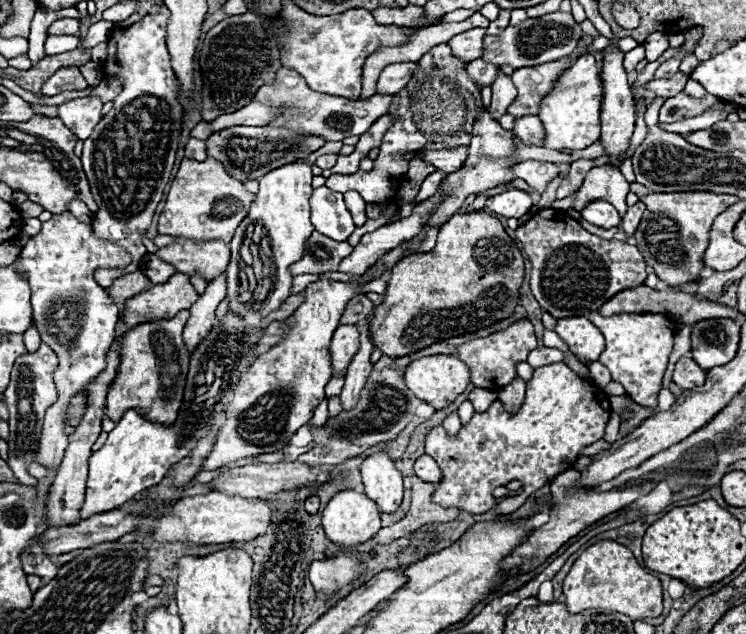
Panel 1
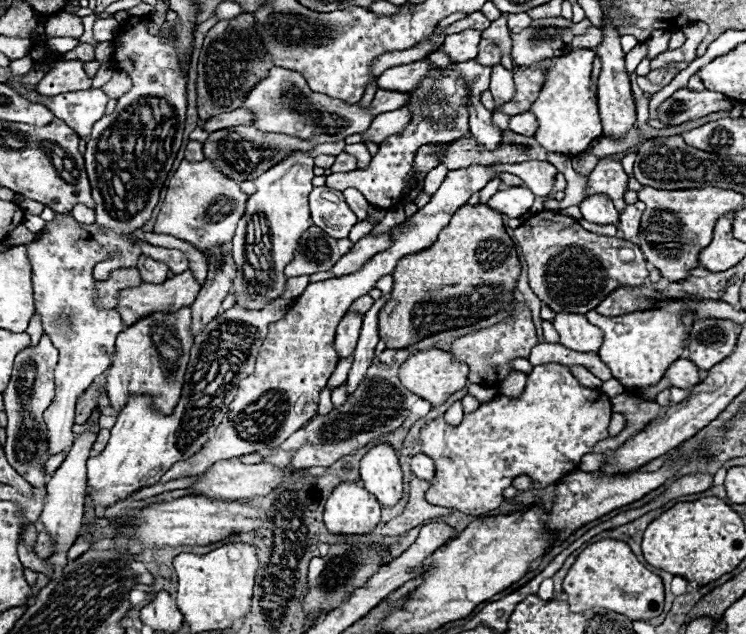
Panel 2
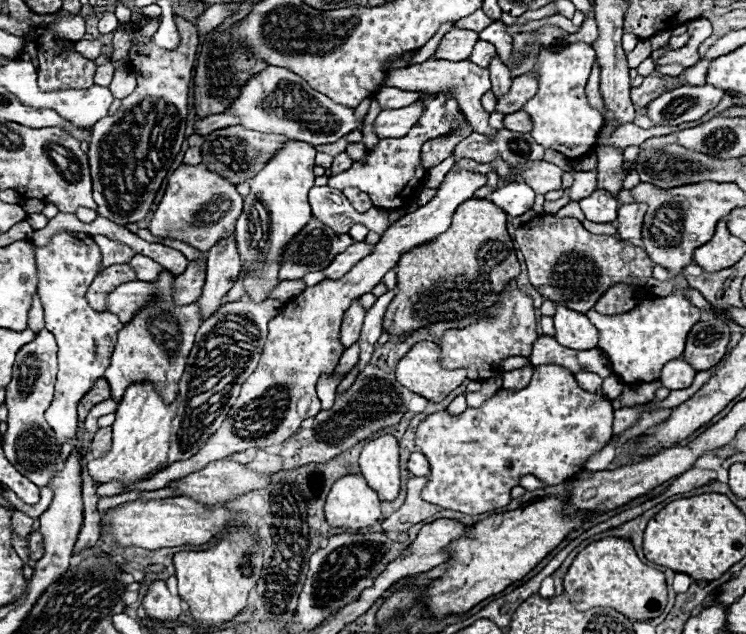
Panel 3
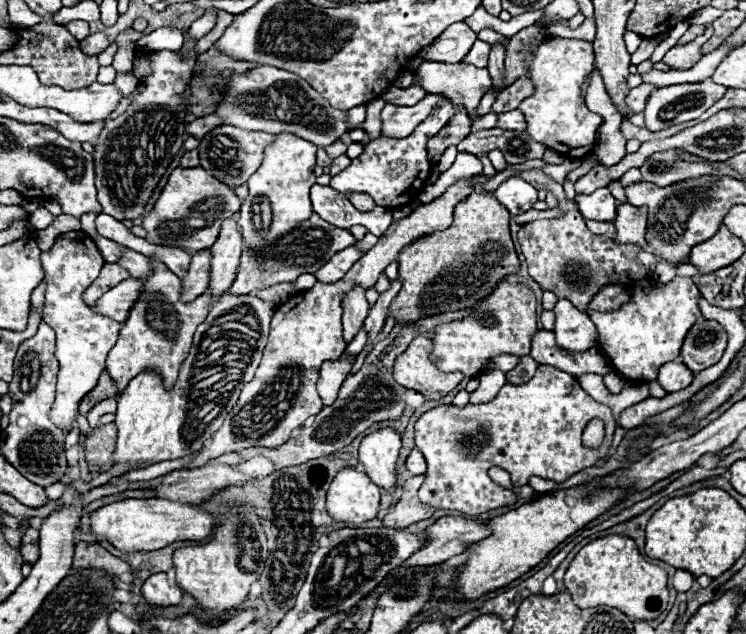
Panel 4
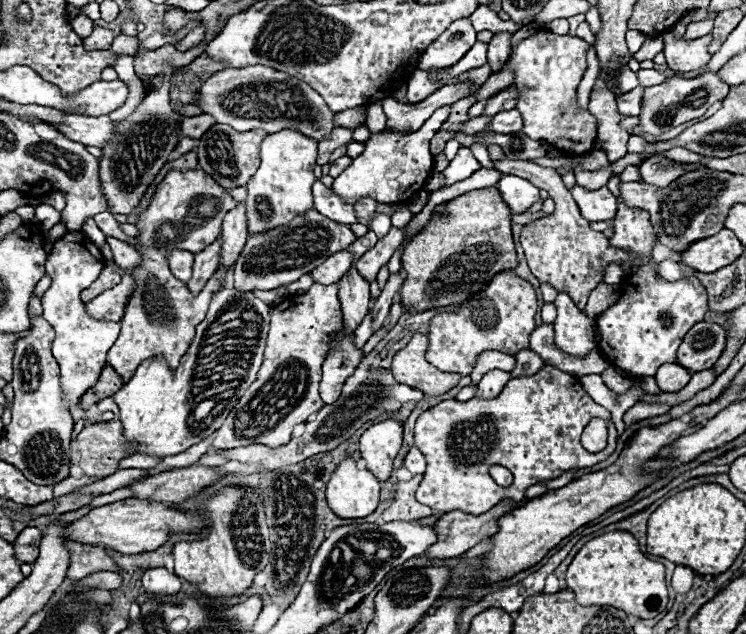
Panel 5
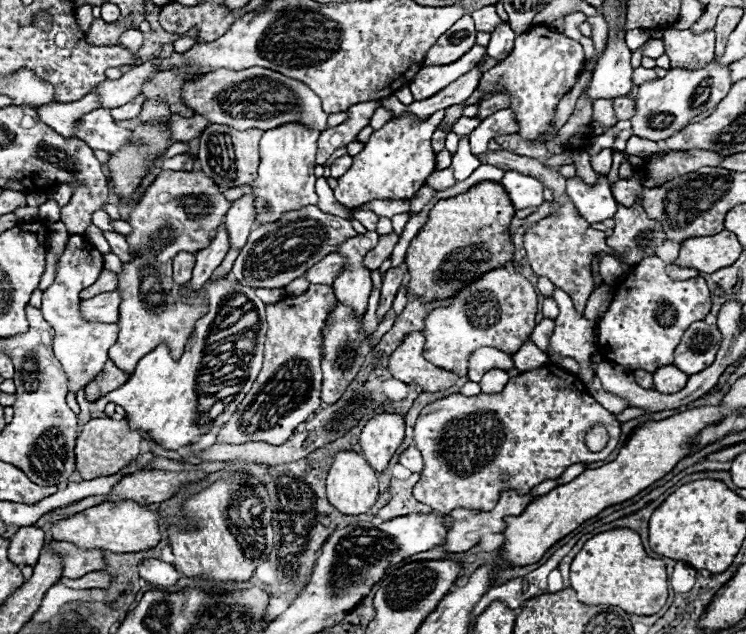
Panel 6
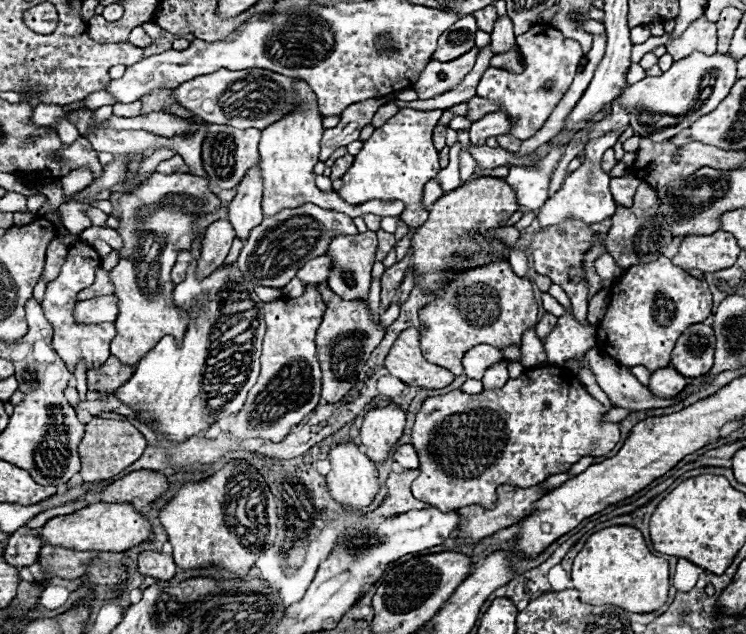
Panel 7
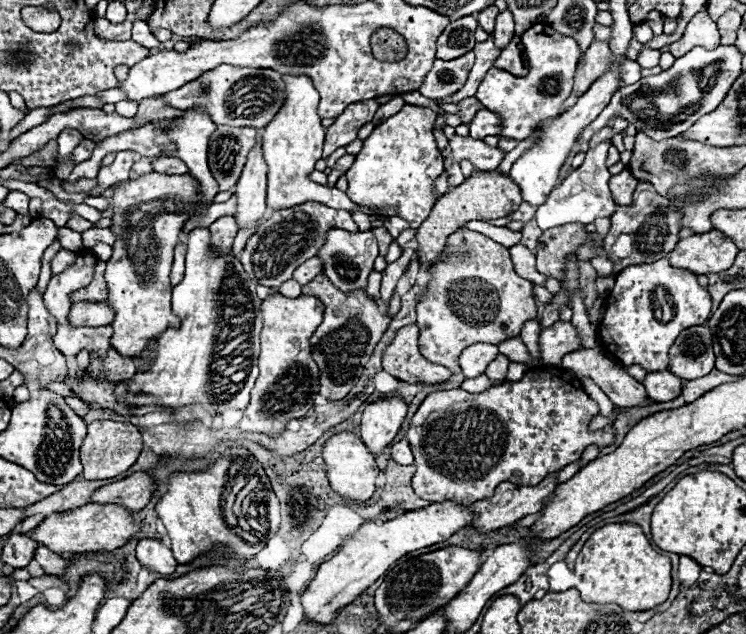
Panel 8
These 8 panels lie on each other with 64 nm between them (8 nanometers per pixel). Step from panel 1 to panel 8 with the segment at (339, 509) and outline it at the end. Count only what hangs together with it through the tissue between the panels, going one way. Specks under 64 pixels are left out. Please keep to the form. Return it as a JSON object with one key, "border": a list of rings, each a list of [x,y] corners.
{"border":[[[340,432],[340,434],[332,436],[324,444],[324,462],[328,464],[328,480],[336,494],[340,494],[342,498],[348,498],[356,504],[362,504],[372,498],[372,494],[376,490],[376,476],[380,474],[380,470],[376,466],[374,456],[368,452],[364,442],[356,434]]]}

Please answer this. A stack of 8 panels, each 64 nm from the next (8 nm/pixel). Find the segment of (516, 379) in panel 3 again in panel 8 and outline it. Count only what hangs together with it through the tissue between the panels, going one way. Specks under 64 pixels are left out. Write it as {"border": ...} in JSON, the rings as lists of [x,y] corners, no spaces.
{"border":[[[530,320],[522,326],[522,332],[520,332],[520,338],[522,342],[526,344],[528,352],[532,354],[532,360],[540,360],[538,356],[538,332],[540,332],[540,326],[538,326],[538,320]]]}

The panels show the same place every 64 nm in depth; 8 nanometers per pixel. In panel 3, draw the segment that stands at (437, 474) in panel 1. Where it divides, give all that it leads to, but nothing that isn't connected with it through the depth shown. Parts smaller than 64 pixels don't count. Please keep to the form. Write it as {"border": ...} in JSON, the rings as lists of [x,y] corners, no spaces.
{"border":[[[414,452],[408,460],[408,470],[412,476],[428,476],[430,464],[428,464],[426,456],[422,456],[422,452]]]}

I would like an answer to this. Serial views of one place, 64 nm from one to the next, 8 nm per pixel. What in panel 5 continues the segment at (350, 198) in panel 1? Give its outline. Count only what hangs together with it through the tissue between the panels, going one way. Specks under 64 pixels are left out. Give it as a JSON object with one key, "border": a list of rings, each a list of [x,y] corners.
{"border":[[[362,198],[362,200],[358,200],[358,202],[354,204],[354,208],[356,208],[356,216],[358,216],[358,220],[360,220],[362,224],[368,224],[370,218],[374,216],[374,212],[376,212],[376,200]]]}

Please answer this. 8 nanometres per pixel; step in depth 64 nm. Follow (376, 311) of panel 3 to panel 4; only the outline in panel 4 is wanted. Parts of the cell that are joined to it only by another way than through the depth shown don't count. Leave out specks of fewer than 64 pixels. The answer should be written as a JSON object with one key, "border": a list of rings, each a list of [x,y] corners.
{"border":[[[400,280],[392,282],[390,290],[382,292],[382,294],[380,294],[380,298],[376,300],[376,304],[370,308],[368,318],[366,318],[366,322],[364,322],[364,330],[368,332],[368,342],[366,342],[366,346],[374,346],[376,336],[380,334],[380,330],[382,330],[382,326],[384,326],[388,306],[390,306],[390,302],[394,300],[394,296],[398,294],[398,290],[400,290]]]}

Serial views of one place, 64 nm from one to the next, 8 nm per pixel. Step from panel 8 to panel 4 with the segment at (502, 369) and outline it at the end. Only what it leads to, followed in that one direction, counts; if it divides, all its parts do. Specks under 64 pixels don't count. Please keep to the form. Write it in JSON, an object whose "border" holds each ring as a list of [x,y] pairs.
{"border":[[[490,370],[486,374],[480,374],[480,388],[470,394],[470,402],[482,404],[482,402],[494,398],[504,382],[506,382],[506,376],[500,370]]]}

